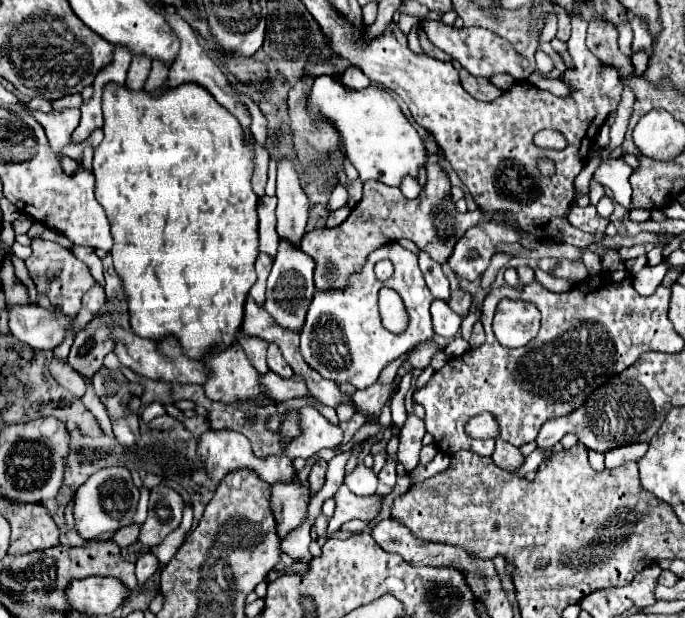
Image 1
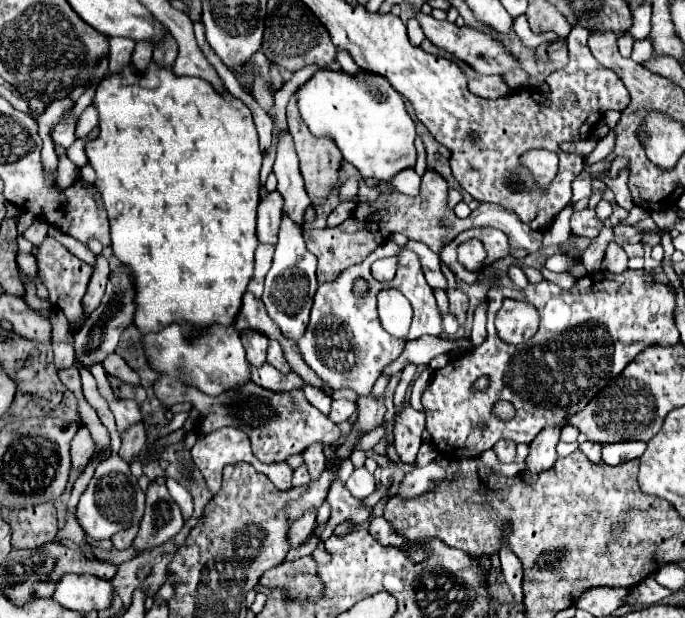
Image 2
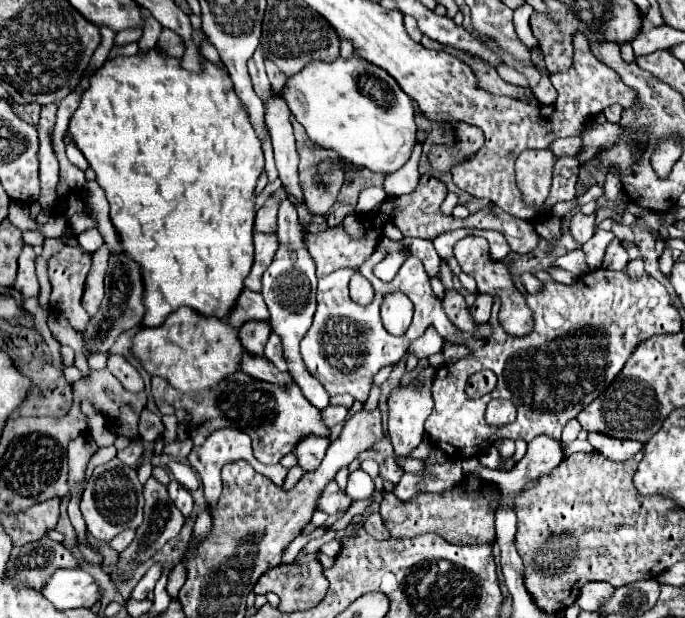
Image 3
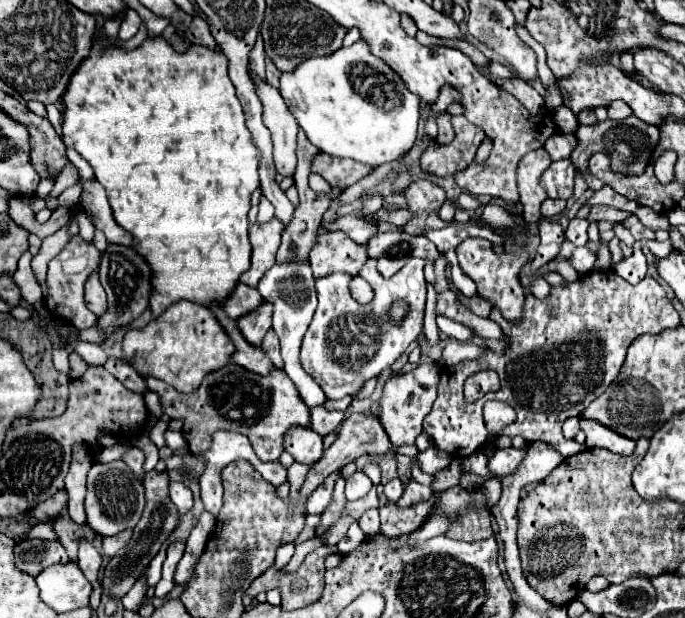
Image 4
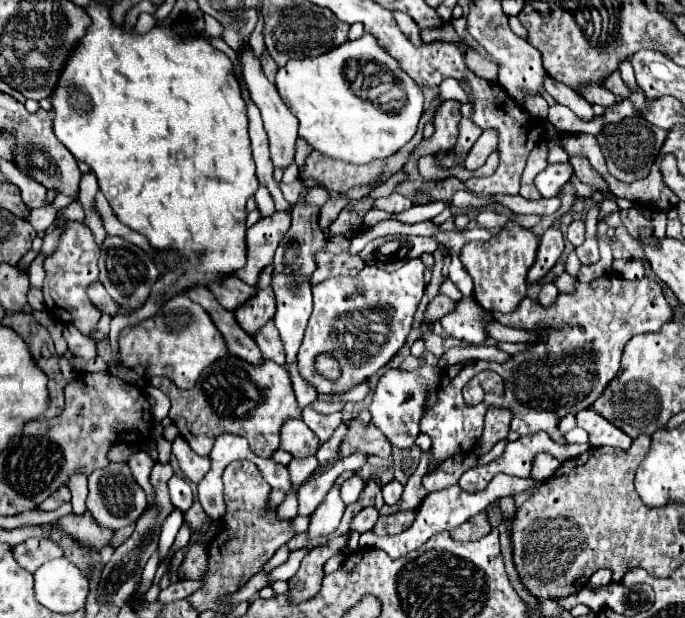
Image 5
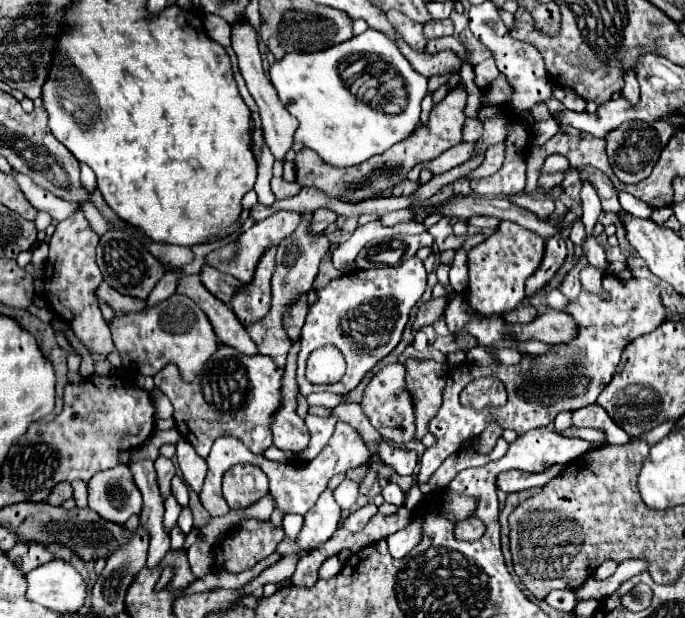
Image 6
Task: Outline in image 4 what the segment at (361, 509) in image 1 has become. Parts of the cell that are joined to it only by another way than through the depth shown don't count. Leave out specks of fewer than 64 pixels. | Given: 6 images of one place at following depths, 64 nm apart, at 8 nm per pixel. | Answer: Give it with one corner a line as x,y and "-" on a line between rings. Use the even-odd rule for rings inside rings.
340,470
332,472
332,474
324,480
324,484
320,484
320,486
308,496
308,500
306,500
306,512
308,512
308,514
320,514
320,512
328,506
328,500
332,500
332,488
334,488
334,482
336,482
338,476
340,476

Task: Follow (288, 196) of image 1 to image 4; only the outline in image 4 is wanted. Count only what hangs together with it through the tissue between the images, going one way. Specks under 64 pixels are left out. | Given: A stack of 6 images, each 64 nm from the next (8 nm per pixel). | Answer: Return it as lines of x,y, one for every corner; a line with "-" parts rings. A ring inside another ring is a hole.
250,74
256,94
262,102
262,118
266,128
272,132
274,142
274,164
282,176
292,176
296,168
296,134
298,122
282,100
280,92
268,82
260,80
256,74

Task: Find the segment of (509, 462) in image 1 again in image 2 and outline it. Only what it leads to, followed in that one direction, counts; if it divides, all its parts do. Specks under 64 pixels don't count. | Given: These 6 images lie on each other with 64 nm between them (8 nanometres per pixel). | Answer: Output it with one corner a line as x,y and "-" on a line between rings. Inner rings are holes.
500,440
500,442
494,444
494,452
498,454
500,462
514,462
516,444
512,440

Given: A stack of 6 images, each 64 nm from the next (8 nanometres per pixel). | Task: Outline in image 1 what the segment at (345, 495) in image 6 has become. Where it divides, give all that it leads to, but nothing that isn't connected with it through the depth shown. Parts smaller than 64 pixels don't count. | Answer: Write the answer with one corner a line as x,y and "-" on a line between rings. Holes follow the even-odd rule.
356,466
354,472
346,476
344,482
356,496
372,496
376,494
376,486
378,486
376,474
366,466

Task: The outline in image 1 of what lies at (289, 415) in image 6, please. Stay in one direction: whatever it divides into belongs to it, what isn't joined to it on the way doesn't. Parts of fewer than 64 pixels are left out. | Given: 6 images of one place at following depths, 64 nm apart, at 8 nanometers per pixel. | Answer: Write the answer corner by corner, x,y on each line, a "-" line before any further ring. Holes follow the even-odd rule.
316,458
314,464
312,464
312,470
310,470
310,488
316,488
316,492
322,488
324,484
324,476
326,476
326,462
322,458

